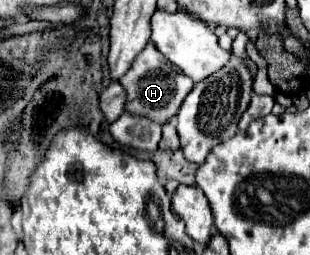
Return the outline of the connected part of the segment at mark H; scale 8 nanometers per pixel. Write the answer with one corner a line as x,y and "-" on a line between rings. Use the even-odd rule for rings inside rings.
152,41
134,59
128,73
120,79
120,85
126,89
126,105
124,105
126,113
136,113
140,117
152,117
152,121
160,121
160,125
164,125
172,117
176,117
184,97
194,89
194,83
190,81
190,77
180,73
180,69
176,69
176,65
172,65
156,49
156,45
152,45
-
176,101
180,101
180,103
176,103

